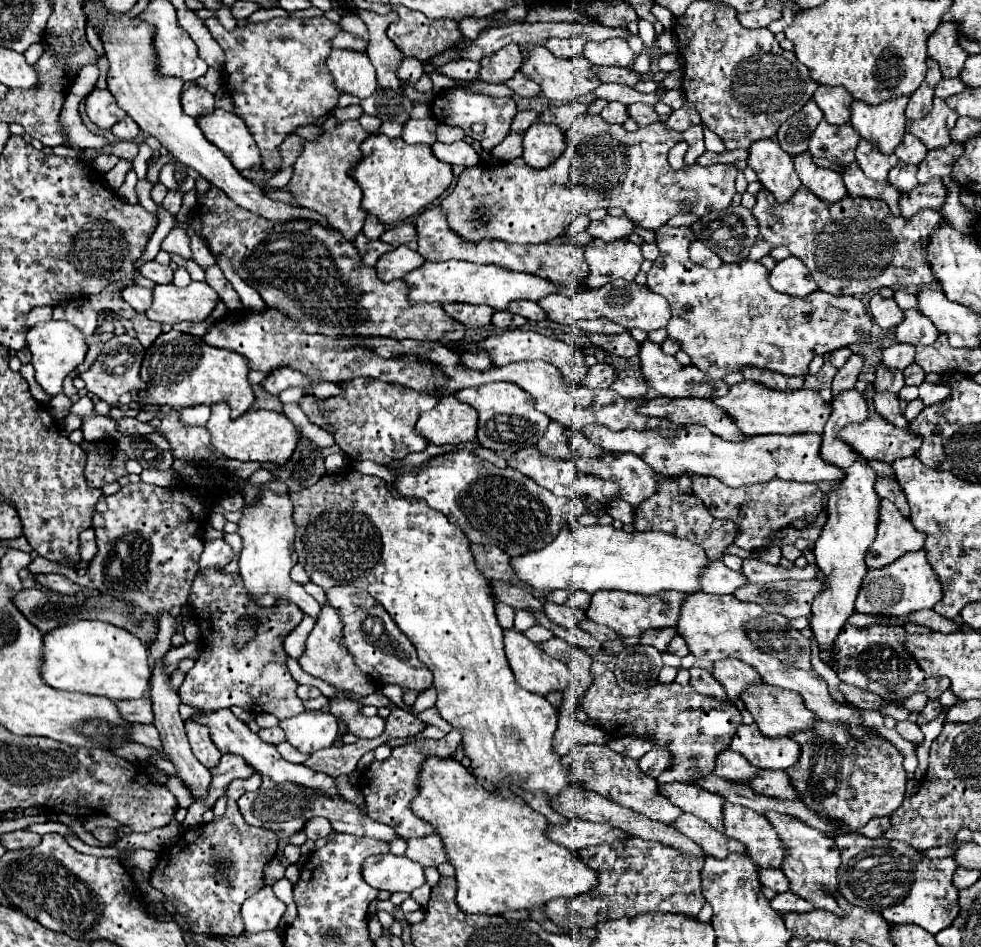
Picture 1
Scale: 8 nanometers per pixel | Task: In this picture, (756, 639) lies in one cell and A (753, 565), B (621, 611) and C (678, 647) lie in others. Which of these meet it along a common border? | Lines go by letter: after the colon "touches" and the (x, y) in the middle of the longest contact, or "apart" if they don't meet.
A: apart
B: touches (680, 611)
C: touches (685, 641)

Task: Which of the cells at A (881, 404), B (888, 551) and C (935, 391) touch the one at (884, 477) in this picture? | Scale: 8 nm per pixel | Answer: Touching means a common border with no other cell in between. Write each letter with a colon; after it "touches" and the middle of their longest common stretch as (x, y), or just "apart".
A: apart
B: touches (895, 506)
C: apart

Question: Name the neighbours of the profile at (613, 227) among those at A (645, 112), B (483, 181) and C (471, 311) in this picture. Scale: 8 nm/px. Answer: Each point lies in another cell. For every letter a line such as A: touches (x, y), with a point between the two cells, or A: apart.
A: apart
B: touches (631, 219)
C: apart

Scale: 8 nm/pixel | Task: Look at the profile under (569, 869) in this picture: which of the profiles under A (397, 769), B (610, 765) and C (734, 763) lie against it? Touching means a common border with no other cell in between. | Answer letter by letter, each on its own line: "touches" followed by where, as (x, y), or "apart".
A: touches (416, 791)
B: apart
C: apart

